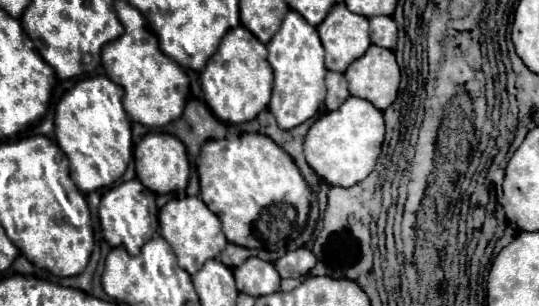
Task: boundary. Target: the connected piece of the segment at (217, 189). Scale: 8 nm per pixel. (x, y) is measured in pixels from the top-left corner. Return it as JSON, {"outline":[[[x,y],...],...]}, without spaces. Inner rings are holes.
{"outline":[[[240,134],[234,138],[208,140],[200,152],[198,176],[200,198],[220,218],[224,236],[232,244],[250,246],[248,238],[252,236],[252,222],[258,218],[260,210],[270,204],[292,204],[298,212],[298,224],[306,224],[310,188],[292,158],[264,134]]]}

